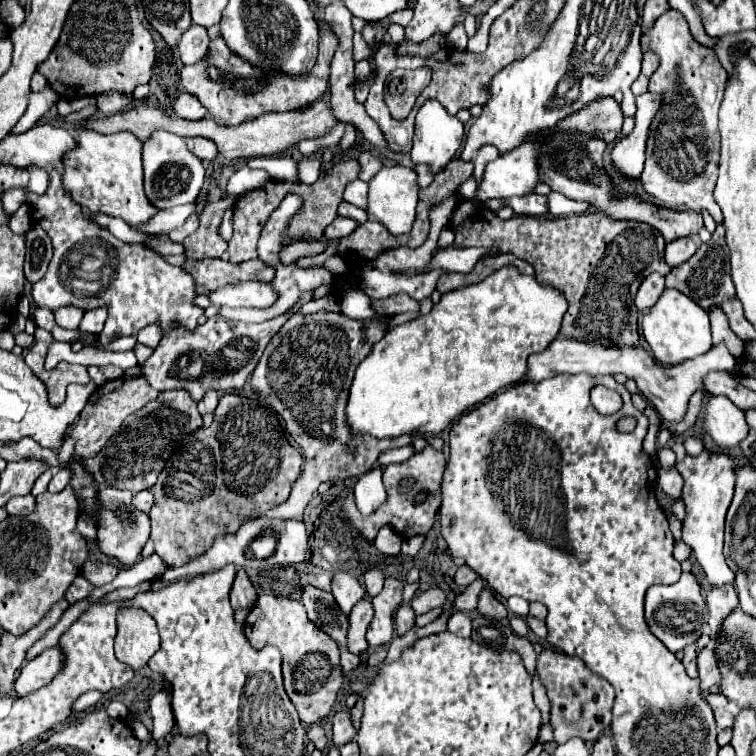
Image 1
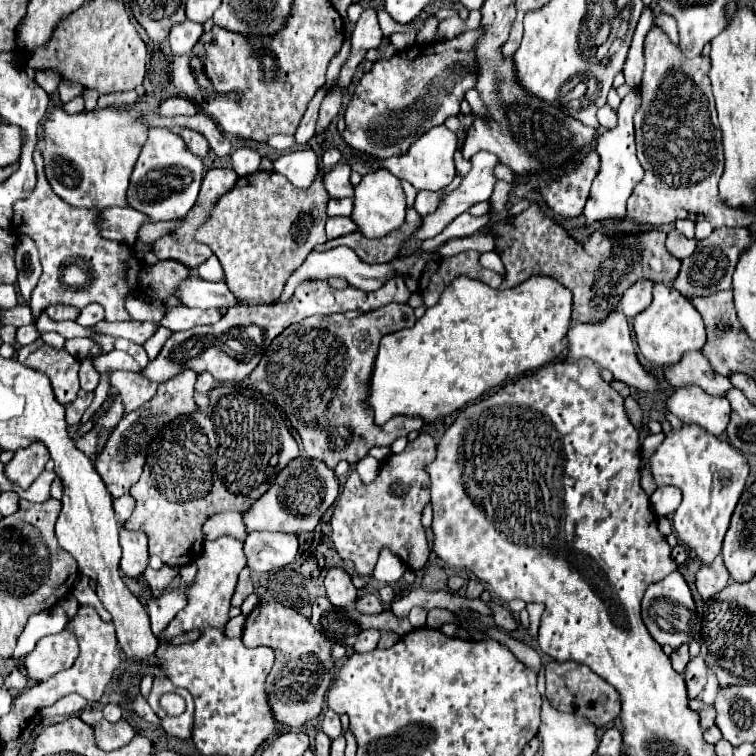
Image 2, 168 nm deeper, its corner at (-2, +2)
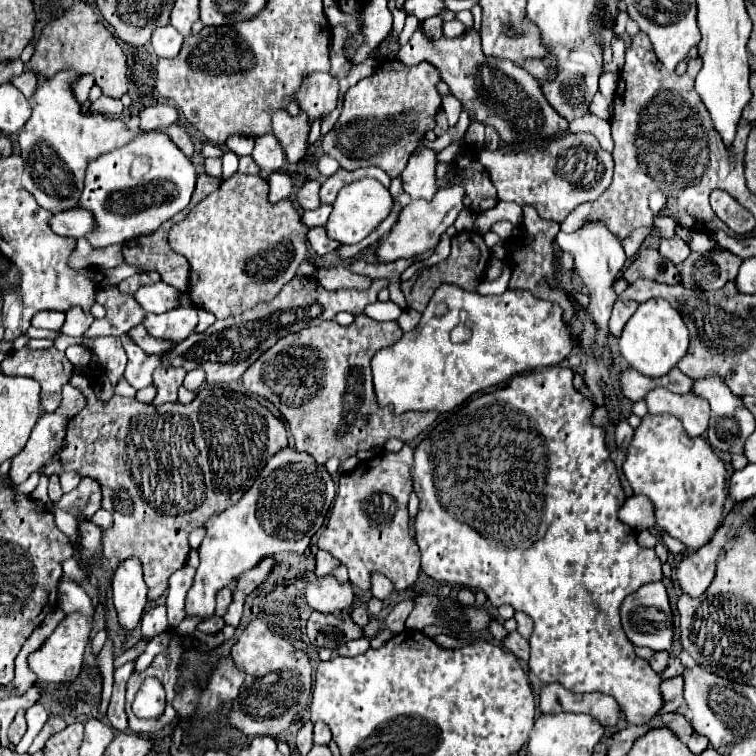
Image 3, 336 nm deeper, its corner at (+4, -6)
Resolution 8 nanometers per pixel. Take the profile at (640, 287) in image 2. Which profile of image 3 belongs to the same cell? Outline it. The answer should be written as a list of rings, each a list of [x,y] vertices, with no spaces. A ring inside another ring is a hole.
[[[617,301],[613,305],[611,319],[609,319],[609,333],[613,337],[621,335],[621,327],[625,327],[625,323],[629,321],[629,317],[633,315],[635,309],[637,309],[637,303],[633,303],[633,301]]]

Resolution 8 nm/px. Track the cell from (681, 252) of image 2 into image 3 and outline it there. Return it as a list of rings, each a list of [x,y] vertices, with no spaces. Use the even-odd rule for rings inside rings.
[[[671,237],[671,239],[661,239],[659,253],[661,253],[665,259],[673,261],[675,265],[679,265],[679,263],[683,263],[683,261],[689,257],[691,249],[689,249],[689,245],[683,243],[679,237]]]

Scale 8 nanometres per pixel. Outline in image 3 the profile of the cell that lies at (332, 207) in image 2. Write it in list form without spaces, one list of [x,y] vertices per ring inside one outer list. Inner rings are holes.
[[[319,205],[319,207],[313,209],[313,211],[303,211],[301,221],[303,221],[307,227],[325,225],[325,219],[329,219],[329,211],[331,211],[331,205]]]

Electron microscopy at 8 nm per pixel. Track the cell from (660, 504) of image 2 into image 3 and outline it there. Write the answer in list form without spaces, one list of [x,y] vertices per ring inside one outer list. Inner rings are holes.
[[[645,495],[627,497],[619,509],[619,519],[633,527],[633,531],[651,529],[655,525],[653,507],[649,507],[649,499],[645,499]]]

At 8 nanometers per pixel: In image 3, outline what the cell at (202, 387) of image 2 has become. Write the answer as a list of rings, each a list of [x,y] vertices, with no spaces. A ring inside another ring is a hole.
[[[201,367],[189,371],[189,373],[185,375],[185,381],[183,381],[185,389],[189,389],[189,391],[197,391],[203,383],[205,383],[205,371],[201,371]]]

